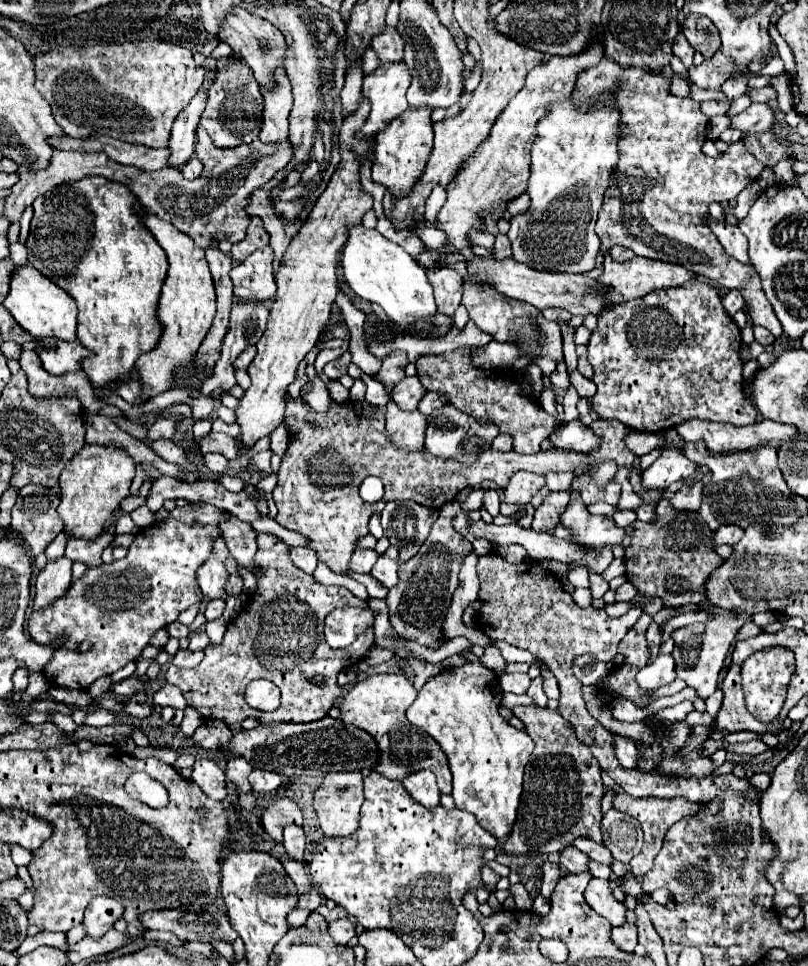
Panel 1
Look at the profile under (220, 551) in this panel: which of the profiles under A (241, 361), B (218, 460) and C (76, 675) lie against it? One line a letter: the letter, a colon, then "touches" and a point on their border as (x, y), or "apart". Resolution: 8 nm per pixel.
A: apart
B: apart
C: touches (200, 566)

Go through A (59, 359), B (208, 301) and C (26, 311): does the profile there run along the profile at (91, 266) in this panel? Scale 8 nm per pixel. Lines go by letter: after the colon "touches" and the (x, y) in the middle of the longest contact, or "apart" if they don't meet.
A: touches (85, 348)
B: touches (160, 288)
C: touches (63, 290)

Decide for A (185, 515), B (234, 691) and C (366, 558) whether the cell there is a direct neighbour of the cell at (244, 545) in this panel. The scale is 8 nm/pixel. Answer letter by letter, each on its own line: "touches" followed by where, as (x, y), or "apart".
A: touches (224, 520)
B: touches (254, 555)
C: apart

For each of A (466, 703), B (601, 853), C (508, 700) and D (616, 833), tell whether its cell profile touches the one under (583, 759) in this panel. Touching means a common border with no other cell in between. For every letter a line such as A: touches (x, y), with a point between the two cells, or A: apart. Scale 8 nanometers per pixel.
A: touches (522, 784)
B: touches (587, 838)
C: touches (521, 705)
D: touches (601, 829)

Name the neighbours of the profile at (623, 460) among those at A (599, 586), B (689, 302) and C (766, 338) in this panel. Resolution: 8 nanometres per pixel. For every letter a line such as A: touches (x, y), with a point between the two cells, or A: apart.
A: apart
B: touches (614, 419)
C: apart

